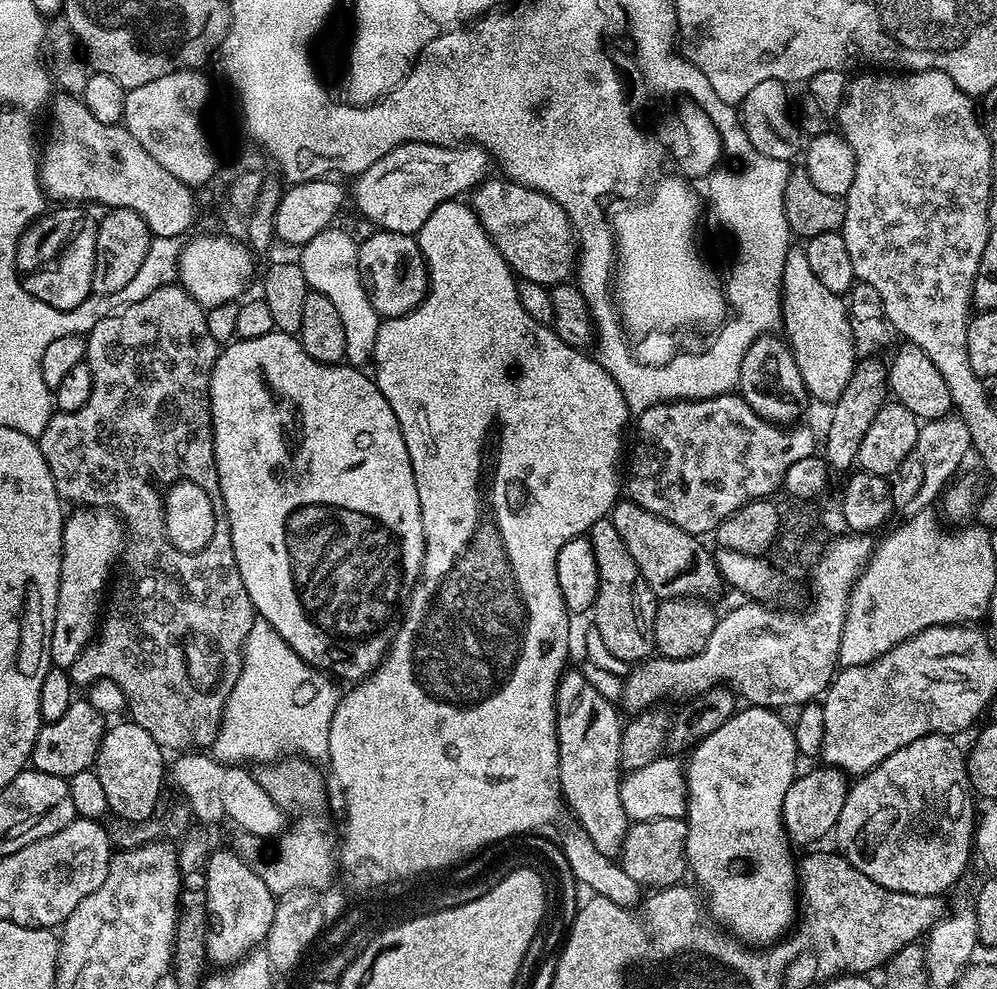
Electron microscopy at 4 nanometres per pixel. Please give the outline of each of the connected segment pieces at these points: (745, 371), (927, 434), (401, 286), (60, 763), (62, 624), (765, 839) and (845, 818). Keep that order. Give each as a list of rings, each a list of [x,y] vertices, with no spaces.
[[[779,335],[759,336],[744,351],[738,395],[756,412],[761,421],[773,426],[788,426],[799,421],[796,419],[799,418],[804,403],[809,403],[810,397],[804,388],[796,360],[787,343],[782,342]]]
[[[949,414],[940,417],[939,420],[929,420],[920,424],[920,433],[914,442],[914,450],[906,454],[906,458],[900,463],[900,471],[893,475],[890,480],[890,495],[892,497],[892,506],[897,513],[901,512],[901,517],[907,518],[931,509],[932,503],[937,503],[938,497],[943,493],[946,485],[957,475],[956,467],[964,460],[964,455],[970,452],[972,448],[972,439],[966,430],[963,420],[955,415]]]
[[[376,230],[373,233],[364,241],[361,239],[356,250],[360,284],[367,290],[370,302],[380,317],[404,316],[424,301],[424,293],[428,290],[428,269],[424,267],[420,245],[415,235],[407,232]]]
[[[73,699],[70,710],[66,710],[66,714],[62,714],[62,718],[53,724],[44,724],[41,727],[36,744],[32,748],[31,767],[37,772],[45,772],[46,774],[54,774],[55,776],[63,776],[65,778],[73,778],[79,772],[84,772],[93,767],[96,763],[96,755],[100,752],[100,743],[106,731],[105,717],[100,715],[98,710],[94,710],[94,706],[90,706],[87,699]]]
[[[84,506],[73,512],[76,513],[73,516],[71,513],[64,522],[60,589],[50,642],[53,665],[65,670],[71,669],[82,650],[87,648],[97,635],[102,623],[102,605],[106,600],[106,589],[113,575],[112,563],[116,560],[116,543],[124,536],[121,519],[110,510]]]
[[[744,706],[736,710],[724,725],[719,726],[718,730],[705,737],[696,747],[691,749],[689,760],[686,760],[687,775],[687,796],[688,805],[686,813],[686,823],[688,833],[686,834],[686,856],[688,858],[688,872],[690,876],[700,883],[699,891],[703,893],[706,899],[706,910],[712,914],[717,925],[720,925],[727,933],[736,935],[745,943],[752,946],[769,946],[775,944],[793,927],[794,921],[798,916],[798,864],[794,859],[792,861],[793,849],[790,847],[790,841],[784,830],[784,799],[786,790],[790,790],[792,781],[798,775],[796,769],[796,760],[798,753],[794,734],[789,721],[784,721],[779,711],[770,708],[758,708],[755,706]]]
[[[923,736],[914,742],[910,742],[910,746],[902,746],[902,750],[894,750],[894,754],[890,754],[890,758],[886,758],[876,768],[865,772],[849,787],[848,797],[842,806],[842,814],[838,814],[838,822],[834,829],[834,837],[840,845],[839,851],[848,859],[851,864],[858,870],[862,870],[862,874],[866,874],[866,878],[870,878],[874,882],[878,882],[878,886],[886,886],[886,890],[894,890],[902,894],[922,894],[923,896],[944,896],[947,888],[952,888],[964,876],[964,871],[968,868],[968,859],[974,856],[974,837],[976,835],[978,823],[978,810],[976,812],[976,804],[972,801],[974,797],[974,789],[968,780],[968,762],[965,753],[960,753],[960,748],[956,745],[957,741],[951,736]]]

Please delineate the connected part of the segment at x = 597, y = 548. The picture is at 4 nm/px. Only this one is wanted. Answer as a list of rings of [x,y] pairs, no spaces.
[[[611,518],[594,522],[587,537],[592,543],[594,558],[598,562],[600,579],[594,609],[594,630],[602,634],[602,642],[606,642],[610,654],[629,662],[644,662],[653,655],[656,647],[654,618],[658,597],[648,588],[646,578],[642,578],[638,562],[630,558],[630,550],[626,550],[626,542],[622,542],[618,530],[614,530]]]

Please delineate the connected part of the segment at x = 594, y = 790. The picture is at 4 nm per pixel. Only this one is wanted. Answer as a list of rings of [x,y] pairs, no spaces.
[[[568,670],[560,677],[560,685],[556,688],[556,737],[560,751],[560,790],[565,805],[572,807],[577,816],[579,827],[594,842],[594,846],[604,856],[619,857],[624,849],[624,839],[630,827],[630,819],[623,809],[620,797],[622,769],[620,764],[620,747],[624,729],[622,719],[616,713],[617,705],[598,694],[590,686],[580,670]]]

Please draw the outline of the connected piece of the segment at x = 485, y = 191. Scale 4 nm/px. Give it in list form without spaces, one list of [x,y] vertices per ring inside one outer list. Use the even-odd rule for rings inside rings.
[[[485,179],[484,183],[479,185],[478,191],[471,197],[473,200],[470,201],[470,208],[486,235],[492,240],[492,245],[499,252],[500,257],[508,263],[509,268],[521,281],[529,280],[545,286],[555,286],[567,281],[574,268],[574,233],[568,216],[547,196],[531,192],[520,184],[505,182],[503,179],[500,179],[501,181],[492,179]]]

